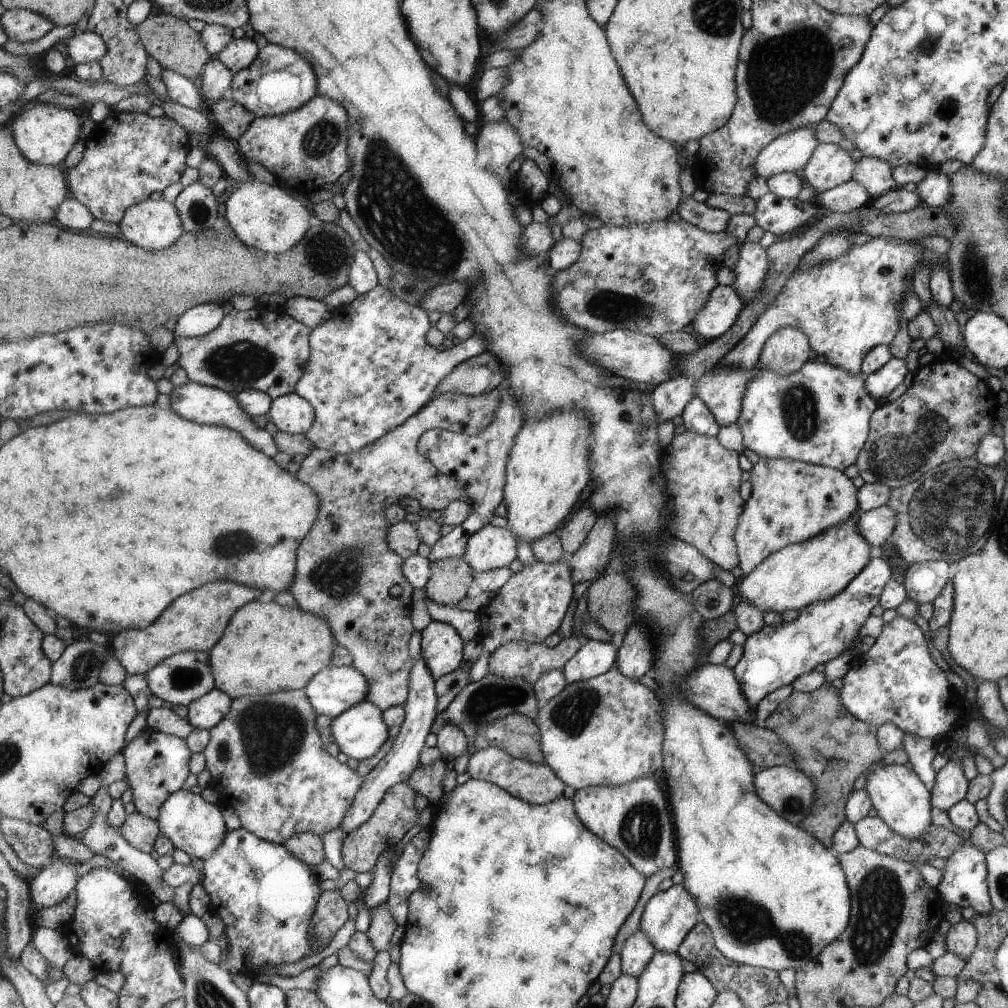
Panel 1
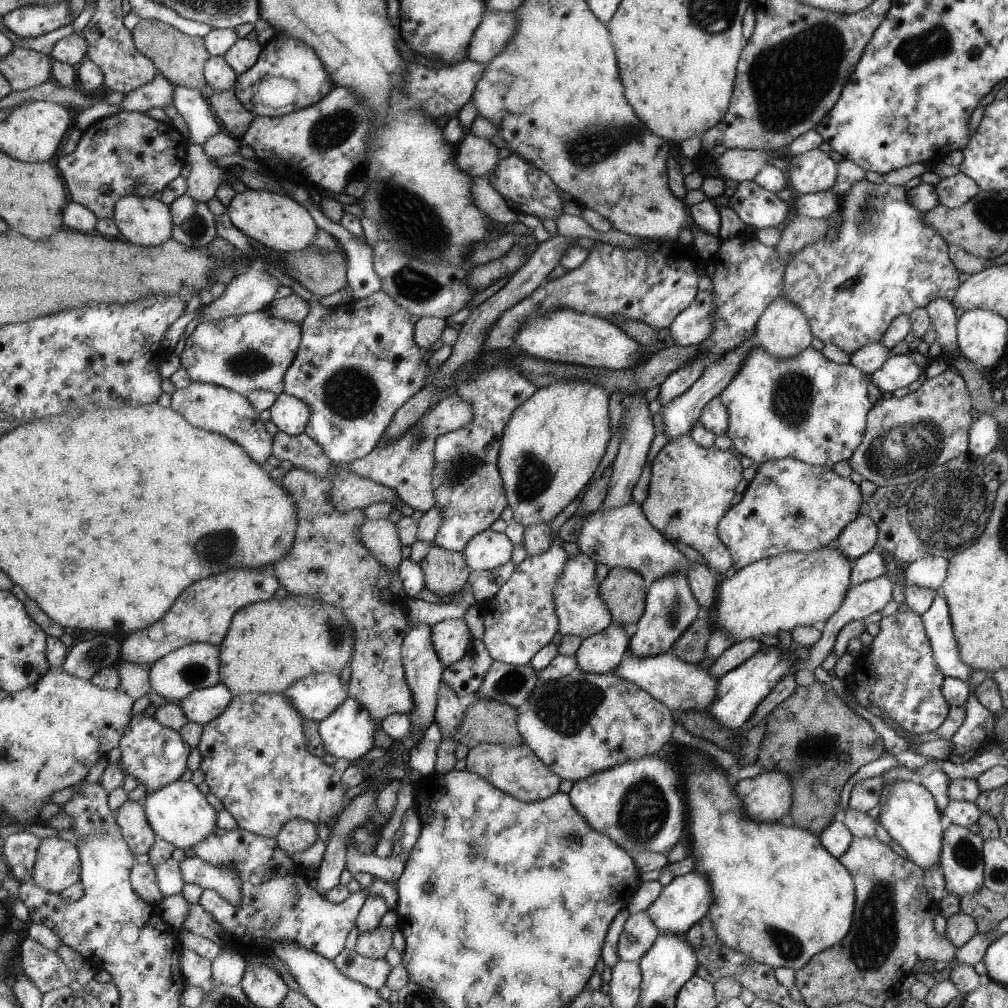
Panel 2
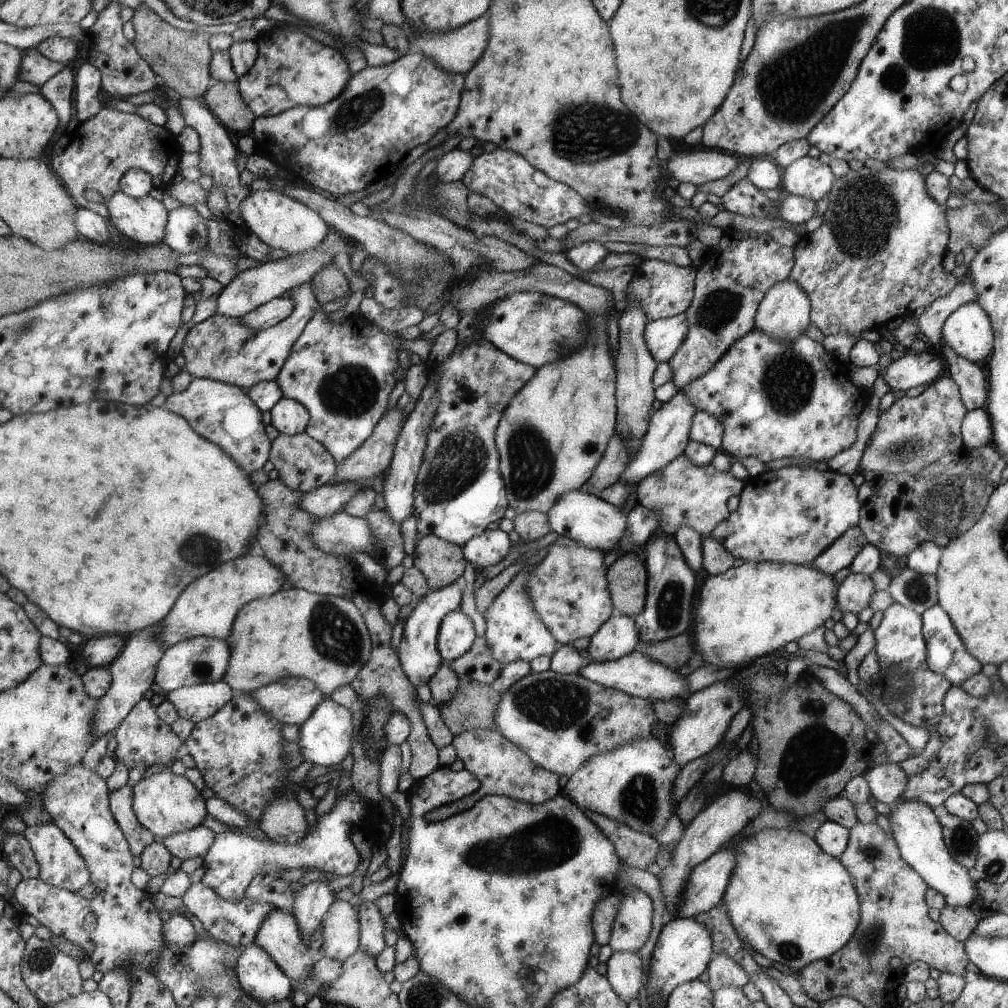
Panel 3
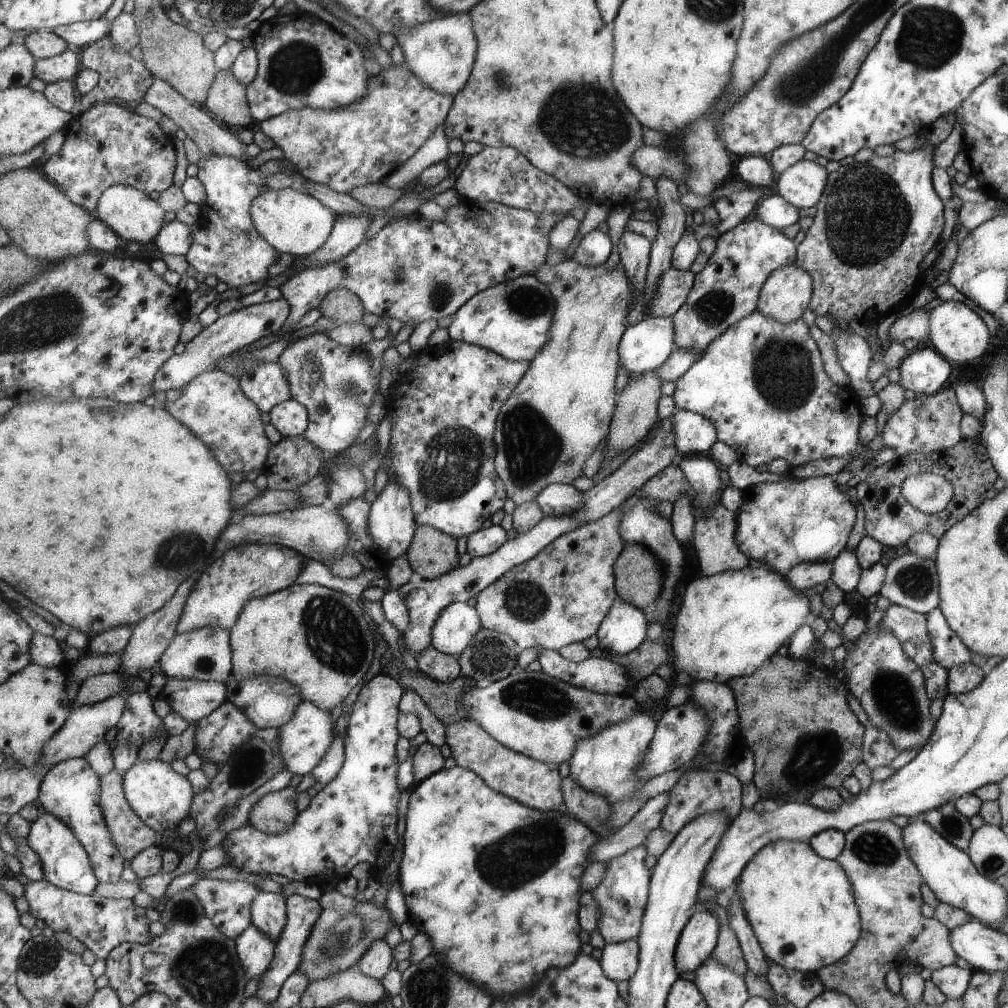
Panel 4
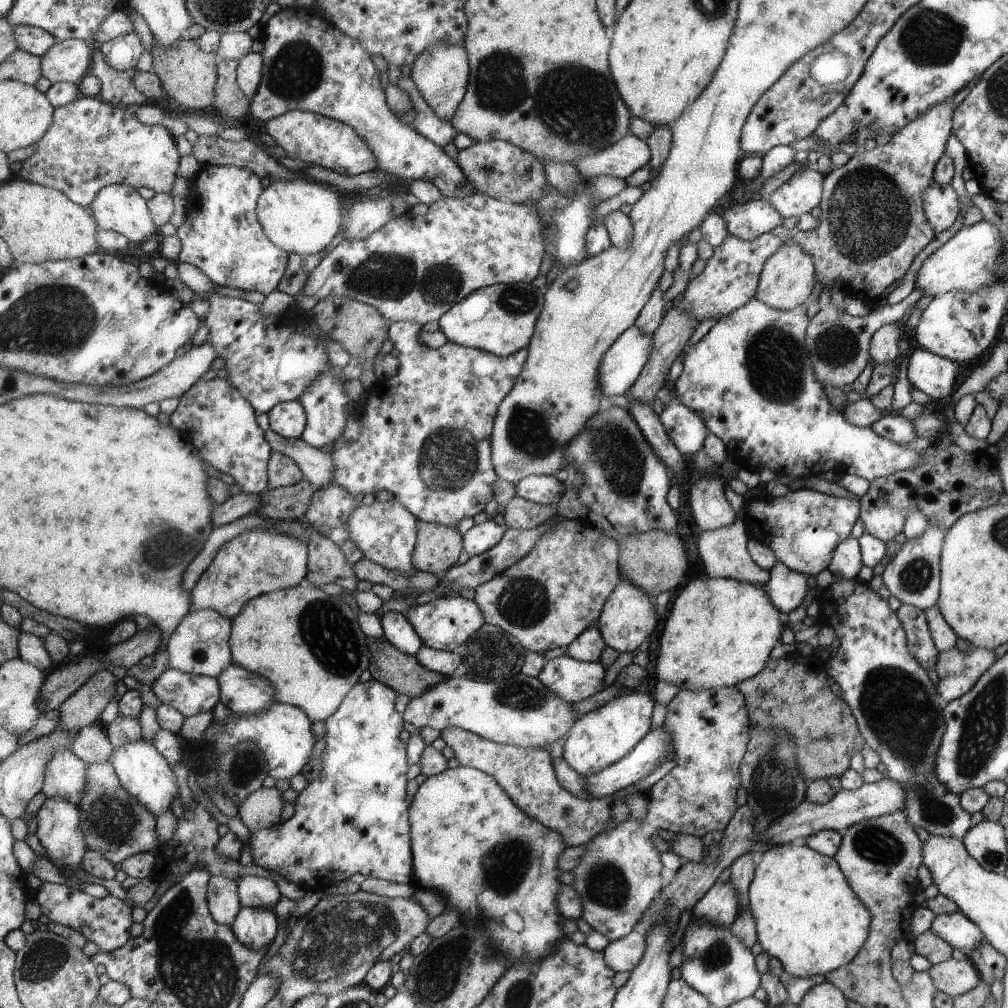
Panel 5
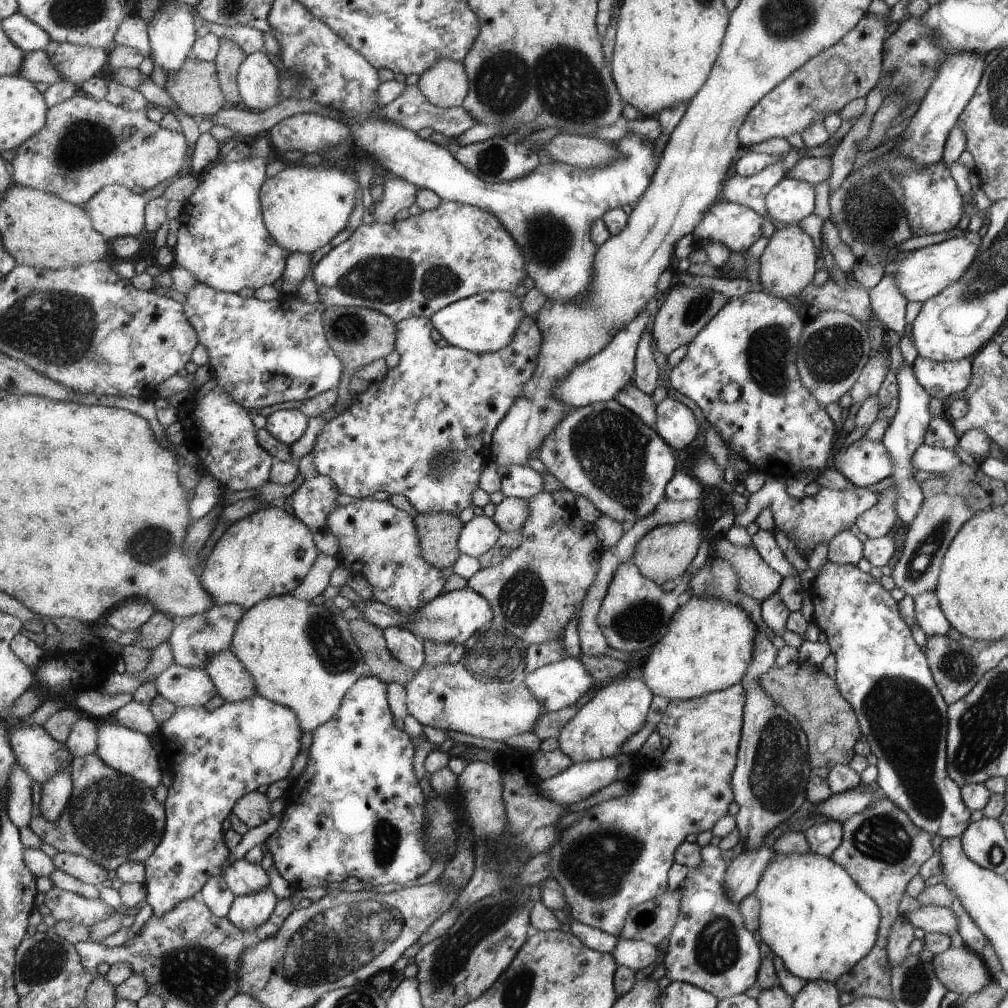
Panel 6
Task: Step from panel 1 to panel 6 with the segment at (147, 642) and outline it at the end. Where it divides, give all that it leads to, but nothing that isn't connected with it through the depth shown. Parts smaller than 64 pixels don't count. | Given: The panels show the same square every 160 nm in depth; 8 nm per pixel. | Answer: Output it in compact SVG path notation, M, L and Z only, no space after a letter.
M277 503L238 520L225 531L202 568L201 584L211 595L215 605L237 605L249 610L263 599L295 591L312 571L319 555L312 528Z

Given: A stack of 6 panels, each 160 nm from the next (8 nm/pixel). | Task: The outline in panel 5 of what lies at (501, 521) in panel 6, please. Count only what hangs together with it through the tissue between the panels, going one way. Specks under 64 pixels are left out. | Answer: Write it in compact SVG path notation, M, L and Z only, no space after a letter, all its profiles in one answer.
M516 495L505 506L503 516L507 528L527 530L553 519L557 509L556 505L542 505Z

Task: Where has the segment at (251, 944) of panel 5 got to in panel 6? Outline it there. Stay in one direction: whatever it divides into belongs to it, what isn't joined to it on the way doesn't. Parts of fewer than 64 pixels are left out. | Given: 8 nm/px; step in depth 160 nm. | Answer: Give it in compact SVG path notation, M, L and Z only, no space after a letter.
M269 886L248 895L239 895L233 902L228 917L243 930L256 931L268 922L276 911L278 902L276 892Z

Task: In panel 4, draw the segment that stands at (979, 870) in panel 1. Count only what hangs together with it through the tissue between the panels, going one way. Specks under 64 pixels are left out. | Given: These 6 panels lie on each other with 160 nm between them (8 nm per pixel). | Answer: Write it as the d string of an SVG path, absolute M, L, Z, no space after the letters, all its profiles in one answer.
M951 802L923 814L909 817L909 822L915 819L927 821L941 836L944 836L946 841L949 841L949 844L966 852L974 830L969 819L957 812Z

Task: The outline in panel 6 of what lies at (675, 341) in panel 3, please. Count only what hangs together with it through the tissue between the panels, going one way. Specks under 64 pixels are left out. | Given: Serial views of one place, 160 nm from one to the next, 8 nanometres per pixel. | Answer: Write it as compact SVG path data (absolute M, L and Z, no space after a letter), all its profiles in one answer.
M643 309L637 316L620 328L614 337L592 359L581 363L575 371L570 372L556 385L552 395L573 407L584 407L597 401L613 399L622 387L630 383L634 371L634 354L641 331L646 328L648 310Z

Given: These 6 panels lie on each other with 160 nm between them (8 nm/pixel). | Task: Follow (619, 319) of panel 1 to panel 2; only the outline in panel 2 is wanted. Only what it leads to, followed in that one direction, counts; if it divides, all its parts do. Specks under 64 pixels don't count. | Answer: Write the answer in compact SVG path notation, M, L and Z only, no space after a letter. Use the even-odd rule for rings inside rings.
M644 239L644 241L646 243L642 243L641 246L633 249L621 249L607 242L595 241L596 245L590 250L588 259L579 268L567 271L558 279L543 282L528 297L505 311L504 315L501 315L500 319L493 325L492 331L487 335L483 353L513 348L522 325L560 309L573 309L580 313L593 315L604 321L621 319L645 323L654 329L669 328L676 316L681 311L684 311L696 298L699 274L697 274L697 268L693 264L695 260L691 258L691 255L696 253L691 246L687 244L680 245L677 240L671 240L671 242L667 243L661 242L661 240ZM383 289L374 292L367 298L352 299L350 302L335 307L321 306L317 299L311 300L310 303L312 304L312 311L302 322L303 332L300 350L292 367L289 368L288 374L285 375L284 392L303 400L312 409L312 416L311 420L309 420L306 434L309 434L313 440L323 446L323 450L325 450L325 453L333 463L347 464L347 462L355 462L355 460L368 456L380 444L381 438L385 436L385 432L389 428L389 424L395 418L395 412L427 384L427 376L431 374L431 366L429 366L425 358L425 349L415 342L413 314L408 309L397 304L397 301L393 300L393 297Z

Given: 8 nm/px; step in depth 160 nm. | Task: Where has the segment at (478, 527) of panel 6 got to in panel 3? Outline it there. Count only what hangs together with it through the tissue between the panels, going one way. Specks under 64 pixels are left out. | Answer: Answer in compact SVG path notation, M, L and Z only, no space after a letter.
M487 529L464 546L464 555L472 570L499 564L513 548L509 533L503 529Z

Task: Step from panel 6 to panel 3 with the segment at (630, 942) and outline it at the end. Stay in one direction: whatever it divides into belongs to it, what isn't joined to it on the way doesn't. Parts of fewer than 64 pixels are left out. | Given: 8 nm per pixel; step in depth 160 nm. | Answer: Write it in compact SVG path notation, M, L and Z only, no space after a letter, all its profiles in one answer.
M612 952L606 962L606 979L622 1001L631 1003L643 983L643 964L638 953Z

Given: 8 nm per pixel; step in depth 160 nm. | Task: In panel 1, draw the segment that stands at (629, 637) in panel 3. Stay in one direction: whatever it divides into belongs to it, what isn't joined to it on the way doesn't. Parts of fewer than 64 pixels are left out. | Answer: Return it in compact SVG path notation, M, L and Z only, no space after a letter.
M589 639L579 652L564 666L568 684L586 681L614 666L616 650L611 643Z

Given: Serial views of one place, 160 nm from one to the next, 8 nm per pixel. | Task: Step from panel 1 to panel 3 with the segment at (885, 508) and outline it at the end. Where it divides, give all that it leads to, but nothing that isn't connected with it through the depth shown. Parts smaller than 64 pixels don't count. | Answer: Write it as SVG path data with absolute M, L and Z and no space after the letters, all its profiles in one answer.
M855 525L853 528L848 528L843 535L838 536L809 565L821 572L833 574L848 567L863 544L865 544L865 540L862 530Z

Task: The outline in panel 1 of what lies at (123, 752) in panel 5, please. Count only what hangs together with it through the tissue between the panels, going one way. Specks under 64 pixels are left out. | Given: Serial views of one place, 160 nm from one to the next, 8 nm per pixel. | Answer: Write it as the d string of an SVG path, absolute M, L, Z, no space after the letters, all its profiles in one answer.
M185 788L169 796L161 807L160 818L157 822L160 824L161 833L168 836L177 849L184 850L193 858L197 857L202 861L217 852L229 832L225 818L217 805L205 800L201 794L187 792Z

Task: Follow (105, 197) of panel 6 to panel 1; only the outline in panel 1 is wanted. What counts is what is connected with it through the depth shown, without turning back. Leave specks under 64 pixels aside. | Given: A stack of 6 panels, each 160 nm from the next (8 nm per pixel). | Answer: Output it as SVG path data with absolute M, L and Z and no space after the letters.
M147 199L128 208L120 235L148 251L165 250L184 235L184 222L174 202Z

